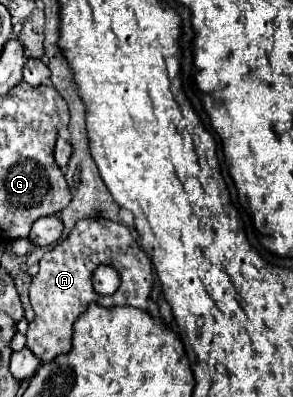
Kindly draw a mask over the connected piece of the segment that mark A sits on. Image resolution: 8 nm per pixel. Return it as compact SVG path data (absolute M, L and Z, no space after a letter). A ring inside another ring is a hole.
M81 219L67 239L47 251L39 261L39 273L29 287L29 299L35 311L35 319L27 329L27 347L43 361L53 361L57 355L71 349L71 333L75 319L87 311L91 303L103 307L133 305L147 309L147 297L153 285L153 265L147 253L139 247L129 227L109 219ZM97 265L113 265L121 275L121 285L113 295L99 295L93 289L91 275Z

